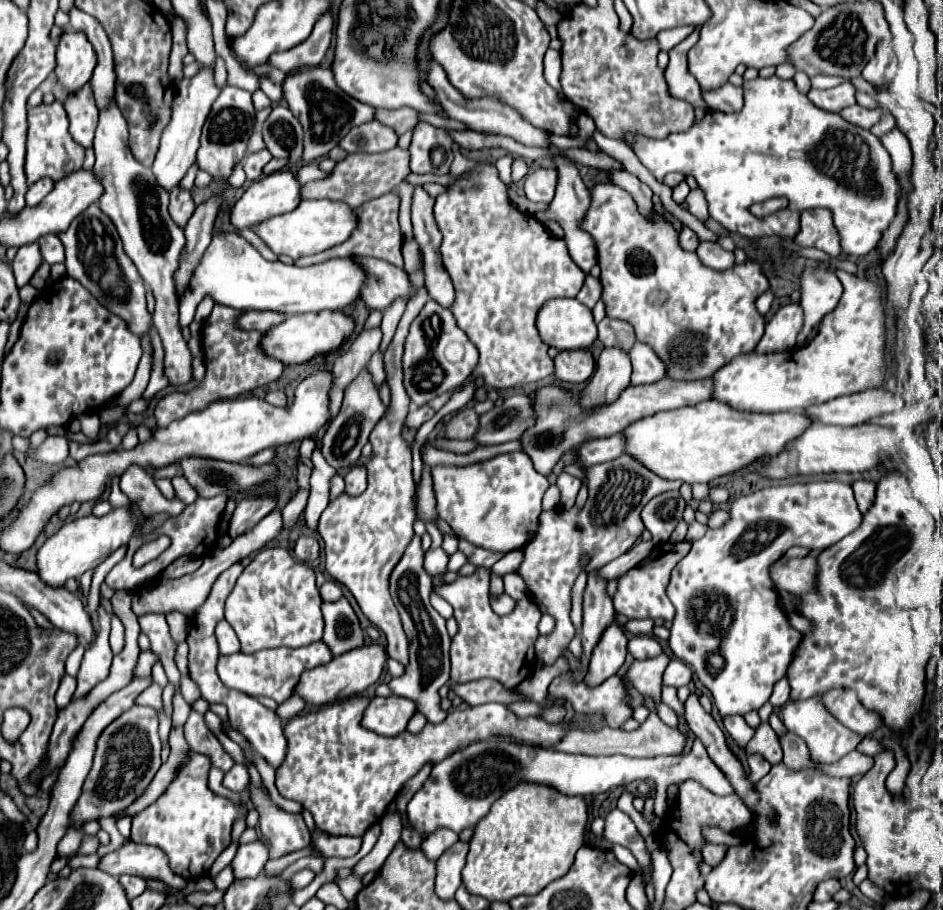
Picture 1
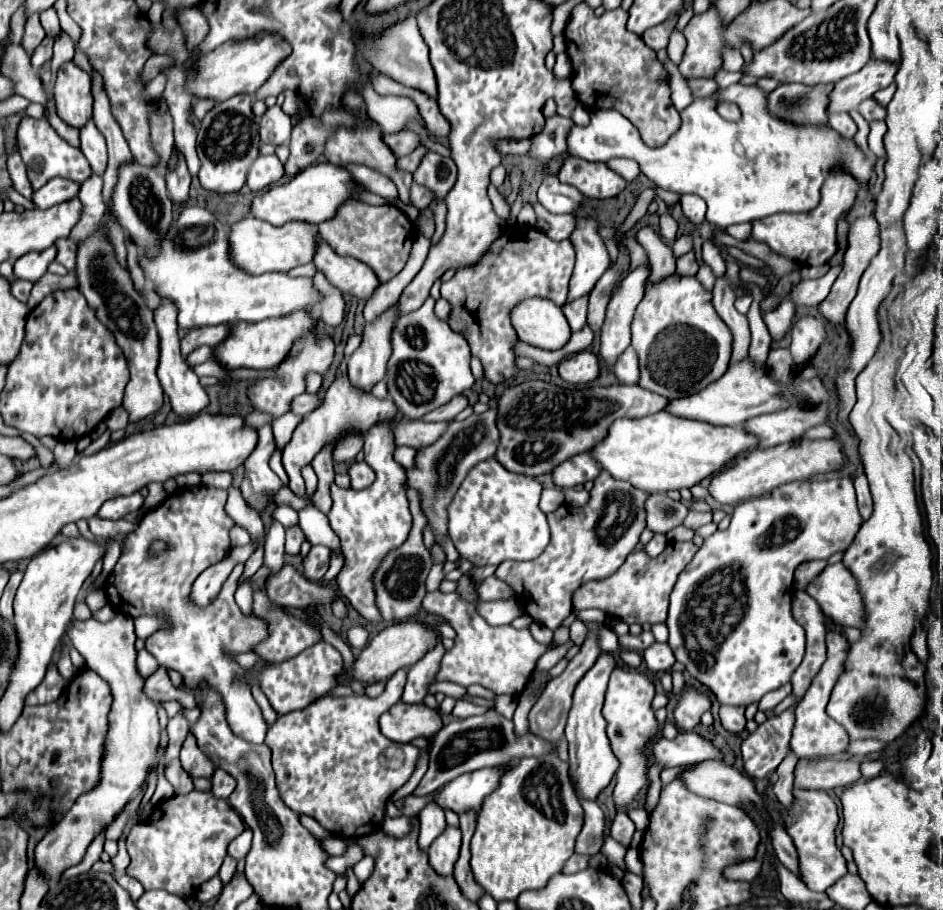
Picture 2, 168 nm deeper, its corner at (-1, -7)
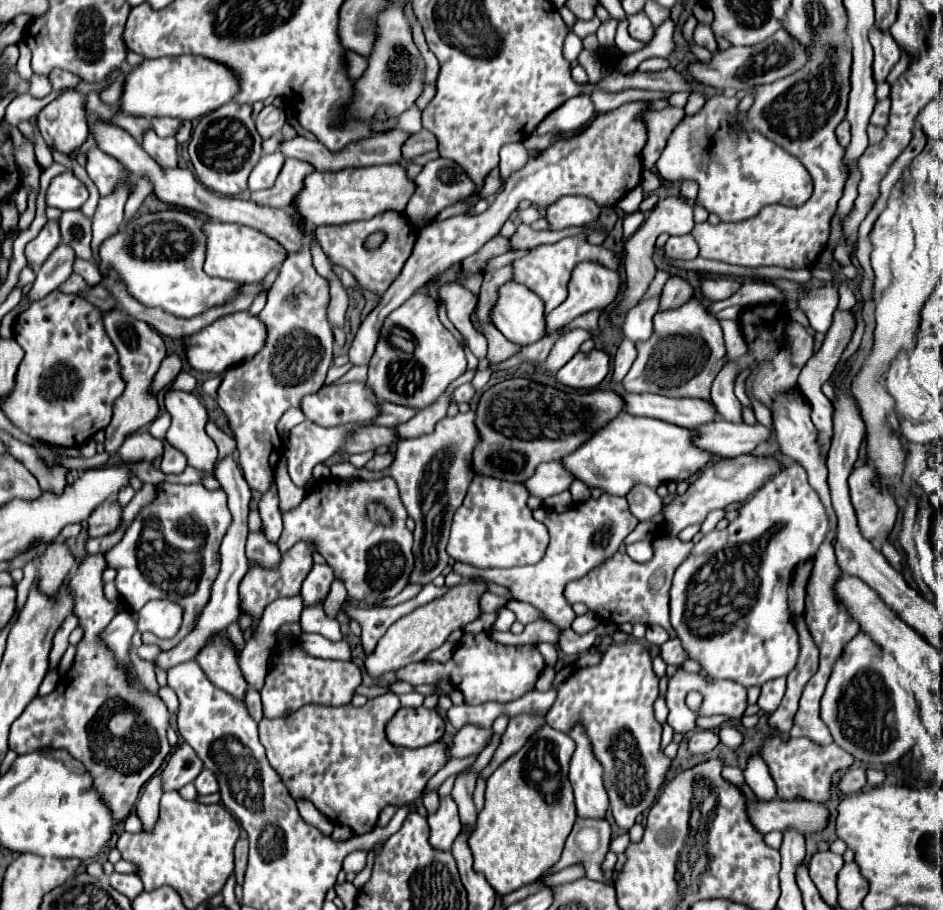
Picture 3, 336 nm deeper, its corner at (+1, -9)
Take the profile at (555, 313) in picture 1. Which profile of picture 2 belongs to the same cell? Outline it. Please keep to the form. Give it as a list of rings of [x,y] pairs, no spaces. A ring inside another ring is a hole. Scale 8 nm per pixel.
[[[546,298],[524,300],[512,312],[512,324],[516,324],[522,342],[542,350],[560,350],[570,340],[570,326],[562,308]]]

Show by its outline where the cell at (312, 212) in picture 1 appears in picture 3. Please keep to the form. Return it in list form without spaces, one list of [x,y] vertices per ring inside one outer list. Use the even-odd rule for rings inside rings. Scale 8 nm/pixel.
[[[206,222],[202,226],[202,232],[206,234],[204,272],[208,276],[232,280],[238,284],[260,282],[274,266],[280,266],[282,258],[286,256],[286,250],[282,246],[278,246],[278,242],[274,242],[272,238],[266,238],[266,234],[262,234],[258,230],[250,230],[248,226]]]

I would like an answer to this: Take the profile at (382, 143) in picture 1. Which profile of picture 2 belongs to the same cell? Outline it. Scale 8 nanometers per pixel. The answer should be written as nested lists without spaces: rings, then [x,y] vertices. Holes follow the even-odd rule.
[[[398,132],[398,134],[382,134],[382,140],[384,144],[392,150],[392,154],[396,158],[402,158],[406,156],[408,152],[412,152],[418,144],[420,144],[420,138],[418,134],[414,132]]]

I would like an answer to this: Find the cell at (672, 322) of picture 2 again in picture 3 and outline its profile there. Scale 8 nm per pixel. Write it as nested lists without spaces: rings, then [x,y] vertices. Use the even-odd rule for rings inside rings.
[[[692,298],[686,306],[678,310],[668,310],[668,312],[658,312],[654,316],[654,334],[650,336],[650,342],[642,342],[638,348],[638,358],[626,378],[622,380],[622,386],[626,392],[654,392],[654,394],[664,394],[664,396],[686,396],[686,398],[700,398],[700,400],[710,400],[710,386],[716,374],[724,366],[726,358],[726,346],[722,338],[722,328],[720,322],[716,320],[714,314],[710,314],[696,298]]]

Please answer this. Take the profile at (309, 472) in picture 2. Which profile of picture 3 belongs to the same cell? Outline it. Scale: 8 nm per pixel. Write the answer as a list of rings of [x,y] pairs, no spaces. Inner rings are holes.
[[[332,582],[332,588],[330,588],[330,594],[324,602],[324,612],[330,616],[330,618],[336,618],[340,606],[344,604],[346,600],[346,588],[342,586],[342,582]]]

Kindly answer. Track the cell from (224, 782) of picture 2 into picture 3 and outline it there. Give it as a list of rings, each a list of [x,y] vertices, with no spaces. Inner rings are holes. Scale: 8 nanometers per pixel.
[[[204,768],[198,774],[198,778],[194,780],[194,786],[196,786],[198,794],[214,794],[214,792],[218,792],[218,782],[216,782],[214,774],[208,768]]]

